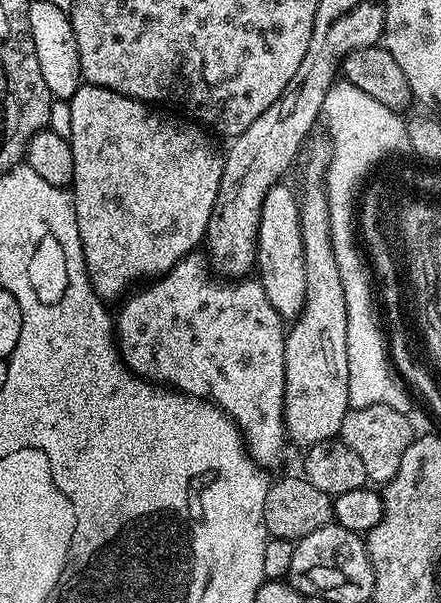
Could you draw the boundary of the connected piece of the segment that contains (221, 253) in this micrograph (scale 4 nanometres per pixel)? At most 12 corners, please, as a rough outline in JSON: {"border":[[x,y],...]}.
{"border":[[346,35],[225,148],[204,240],[215,276],[255,270],[264,197],[299,162]]}

